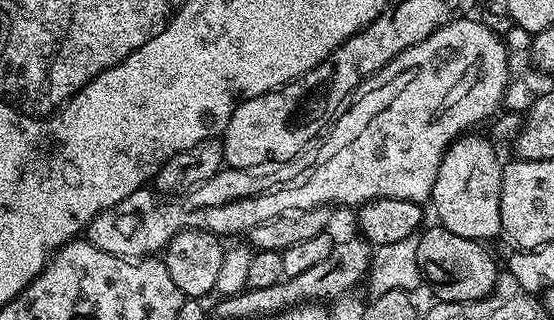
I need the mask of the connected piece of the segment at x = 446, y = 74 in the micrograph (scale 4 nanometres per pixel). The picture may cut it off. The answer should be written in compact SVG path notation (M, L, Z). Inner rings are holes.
M458 17L427 35L423 43L415 43L415 47L407 47L407 51L395 55L395 59L391 59L391 63L387 63L383 70L384 76L393 78L383 82L378 89L369 89L365 94L362 92L328 126L320 142L322 145L310 164L297 159L268 171L225 167L204 185L198 185L196 189L178 196L174 205L168 205L165 202L168 200L162 199L152 188L136 189L127 195L127 199L94 215L87 230L87 240L99 247L99 251L107 251L116 257L140 259L160 254L171 238L183 229L205 229L218 235L245 235L259 223L290 213L293 209L314 209L320 205L360 207L380 197L428 202L433 196L439 163L452 141L472 130L469 129L472 125L485 120L488 122L502 108L511 74L509 53L501 41L504 40L479 19Z

